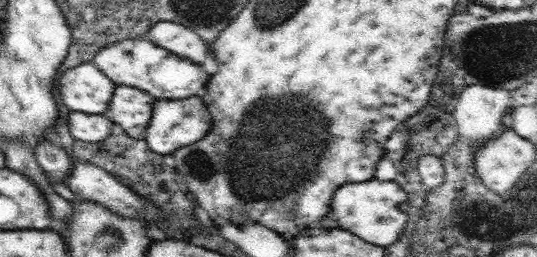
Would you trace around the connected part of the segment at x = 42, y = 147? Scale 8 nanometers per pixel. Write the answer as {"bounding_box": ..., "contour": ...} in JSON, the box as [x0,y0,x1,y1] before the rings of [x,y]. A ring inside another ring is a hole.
{"bounding_box":[34,140,72,183],"contour":[[[51,140],[40,141],[34,148],[36,160],[46,177],[54,179],[57,183],[64,183],[72,170],[72,158],[61,147],[55,146]]]}

